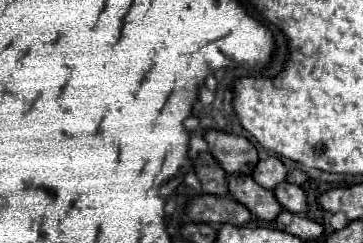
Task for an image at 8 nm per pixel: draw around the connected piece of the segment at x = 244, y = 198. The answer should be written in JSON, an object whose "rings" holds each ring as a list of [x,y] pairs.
{"rings":[[[231,174],[229,176],[229,194],[237,202],[247,206],[259,220],[273,222],[281,212],[281,206],[275,200],[275,194],[271,190],[265,190],[263,186],[259,186],[251,176]]]}

